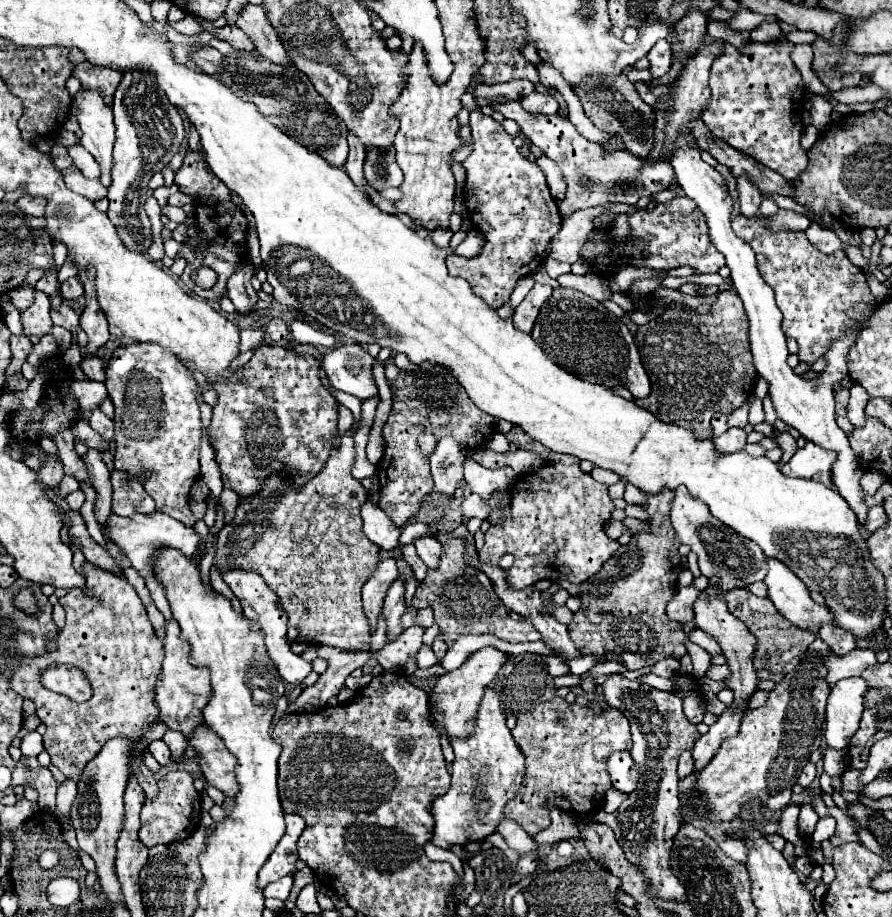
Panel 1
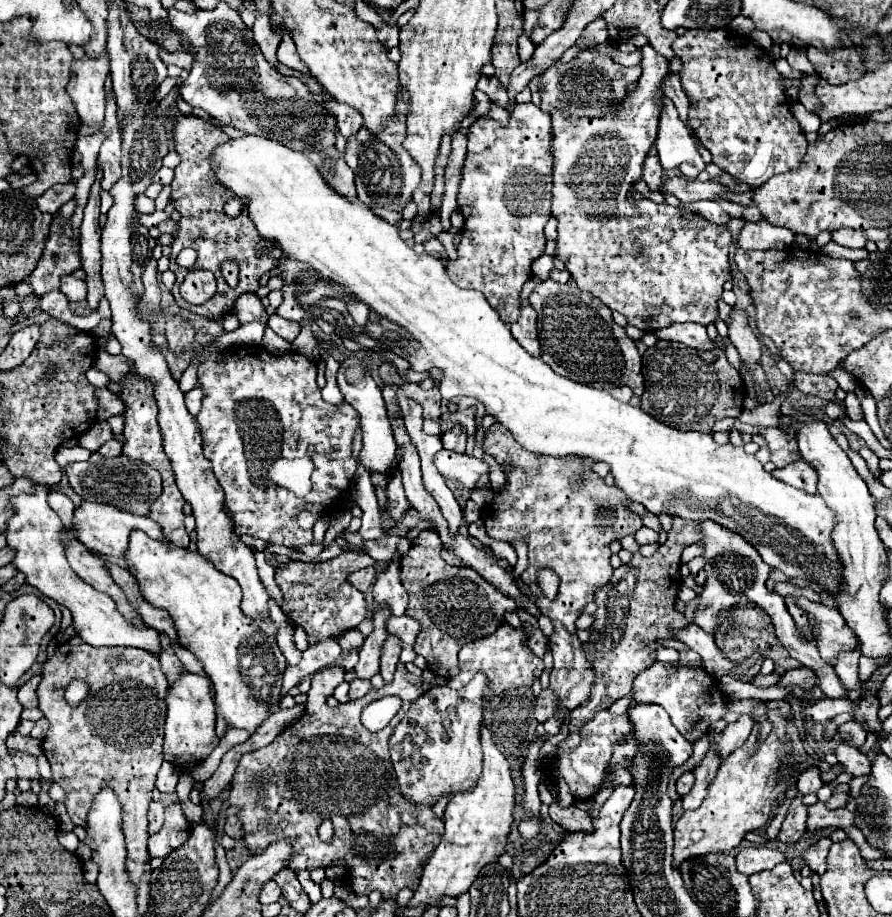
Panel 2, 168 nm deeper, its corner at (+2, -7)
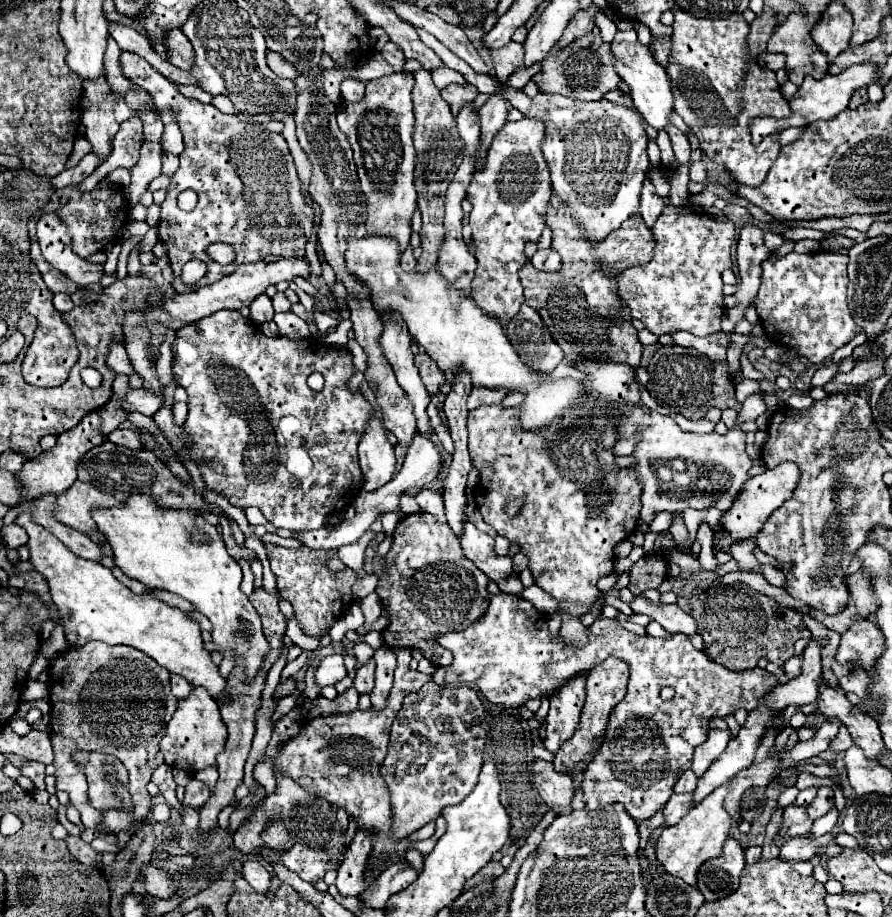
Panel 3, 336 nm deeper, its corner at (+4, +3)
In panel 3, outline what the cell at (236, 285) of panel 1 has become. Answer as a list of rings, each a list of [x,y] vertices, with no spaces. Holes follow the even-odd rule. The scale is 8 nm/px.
[[[260,295],[252,301],[250,305],[250,319],[258,325],[266,323],[266,321],[272,321],[274,317],[274,309],[272,309],[272,301],[268,295]]]

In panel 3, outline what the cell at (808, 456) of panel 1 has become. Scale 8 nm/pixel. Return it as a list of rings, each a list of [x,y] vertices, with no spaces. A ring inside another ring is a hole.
[[[790,461],[778,465],[776,469],[768,469],[762,475],[748,479],[744,483],[744,489],[740,491],[740,497],[736,497],[736,503],[732,503],[732,507],[722,515],[722,519],[718,523],[718,531],[714,535],[714,551],[728,553],[728,549],[734,541],[756,539],[756,533],[764,527],[764,523],[768,521],[772,511],[778,509],[784,501],[788,501],[798,479],[800,479],[800,469]],[[720,533],[724,533],[724,535],[720,535]]]

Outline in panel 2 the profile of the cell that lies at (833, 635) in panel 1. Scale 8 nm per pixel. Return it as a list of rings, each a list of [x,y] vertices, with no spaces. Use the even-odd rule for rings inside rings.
[[[852,649],[852,651],[838,653],[838,657],[834,661],[834,671],[836,671],[836,675],[840,677],[840,681],[844,683],[844,687],[848,691],[860,685],[860,679],[858,679],[858,659],[860,659],[860,651]]]

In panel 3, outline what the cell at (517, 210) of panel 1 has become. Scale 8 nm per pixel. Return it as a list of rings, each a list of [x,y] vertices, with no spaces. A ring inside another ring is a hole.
[[[524,117],[514,123],[506,123],[494,137],[486,157],[484,171],[472,177],[468,185],[468,199],[472,201],[470,227],[476,241],[478,269],[472,281],[472,299],[484,313],[496,317],[502,327],[518,313],[524,303],[518,271],[528,261],[524,255],[524,243],[530,235],[540,239],[544,225],[544,211],[550,199],[550,171],[544,161],[540,143],[544,139],[544,123]]]

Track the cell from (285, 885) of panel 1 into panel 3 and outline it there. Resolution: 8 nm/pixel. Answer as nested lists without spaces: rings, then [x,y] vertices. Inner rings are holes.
[[[248,859],[244,861],[242,869],[240,869],[242,877],[258,891],[258,893],[266,893],[270,887],[270,873],[264,867],[264,863],[256,861],[256,859]]]

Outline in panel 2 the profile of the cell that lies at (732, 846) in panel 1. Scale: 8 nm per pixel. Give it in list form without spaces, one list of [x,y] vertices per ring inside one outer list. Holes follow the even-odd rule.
[[[758,845],[758,847],[748,847],[748,849],[742,849],[738,855],[736,855],[736,867],[740,873],[744,875],[752,875],[752,873],[758,873],[760,869],[770,869],[778,863],[786,861],[784,853],[776,851],[776,849],[768,849],[764,845]]]

